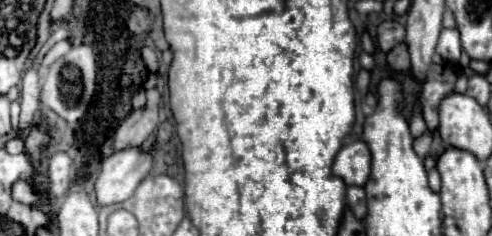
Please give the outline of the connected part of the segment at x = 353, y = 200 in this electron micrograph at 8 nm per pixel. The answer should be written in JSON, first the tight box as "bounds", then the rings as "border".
{"bounds":[347,187,367,219],"border":[[[349,187],[347,189],[347,205],[353,211],[357,219],[363,219],[367,213],[367,203],[365,203],[365,189],[363,187]]]}

